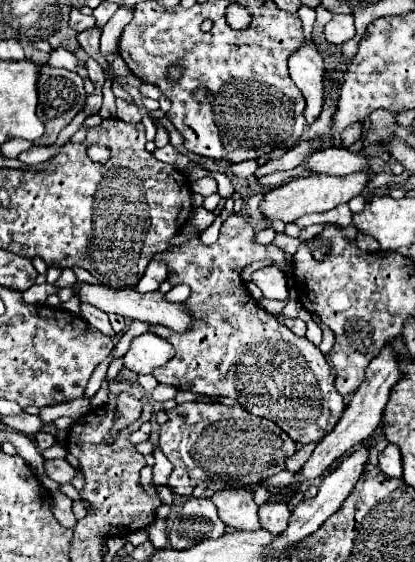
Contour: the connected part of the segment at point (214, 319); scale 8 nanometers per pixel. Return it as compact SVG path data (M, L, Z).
M231 214L219 232L219 238L213 246L205 246L201 238L193 238L187 244L169 248L167 252L155 254L153 260L163 260L169 268L167 282L171 286L187 284L191 288L191 296L183 302L189 308L191 326L187 332L179 334L167 326L153 326L151 332L165 338L173 348L175 356L161 368L153 372L157 382L175 386L177 390L189 390L203 396L225 396L241 404L249 414L273 420L281 430L285 430L297 444L309 444L323 440L337 424L345 410L345 402L341 394L333 386L333 374L327 358L323 352L305 336L295 336L289 328L285 328L277 318L257 306L255 298L249 294L241 280L241 270L255 262L267 260L279 270L285 272L286 280L290 286L294 284L293 276L287 272L287 256L275 244L257 244L255 230L241 214Z

